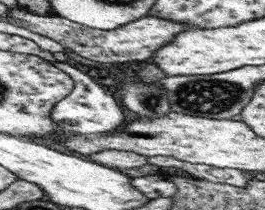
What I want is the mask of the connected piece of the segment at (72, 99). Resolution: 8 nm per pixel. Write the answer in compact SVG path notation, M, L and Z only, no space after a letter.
M66 61L52 62L58 69L66 72L74 81L74 88L66 98L54 105L52 117L57 121L59 128L67 130L72 134L91 134L100 136L101 134L108 134L119 130L124 124L124 114L122 107L117 105L115 100L110 94L106 94L106 90L96 83L90 74L80 71L78 68L66 63Z

